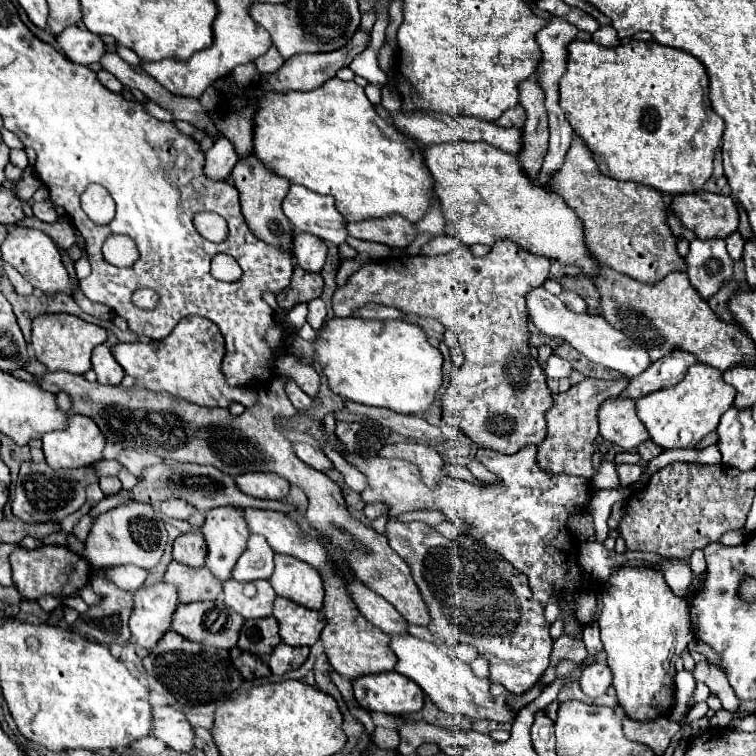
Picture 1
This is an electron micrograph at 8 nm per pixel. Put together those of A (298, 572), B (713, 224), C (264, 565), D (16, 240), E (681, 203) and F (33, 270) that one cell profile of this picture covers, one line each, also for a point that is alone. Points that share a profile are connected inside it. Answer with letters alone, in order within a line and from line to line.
A
B E
C
D F

